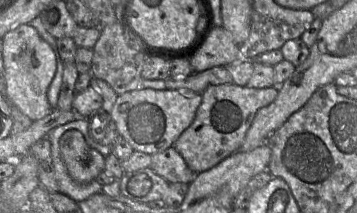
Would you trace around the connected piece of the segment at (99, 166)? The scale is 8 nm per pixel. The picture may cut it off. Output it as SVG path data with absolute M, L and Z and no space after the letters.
M65 131L59 147L67 172L76 182L89 183L105 170L105 157L86 143L80 131Z

